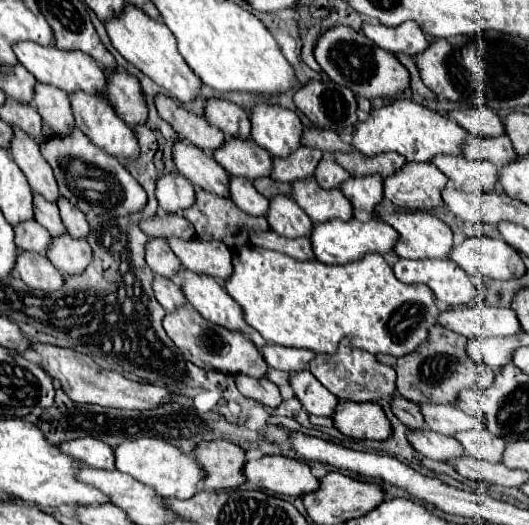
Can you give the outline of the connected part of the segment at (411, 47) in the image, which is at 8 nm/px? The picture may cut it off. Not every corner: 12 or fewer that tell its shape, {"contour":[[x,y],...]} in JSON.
{"contour":[[414,21],[362,23],[362,33],[390,53],[416,57],[428,37]]}

